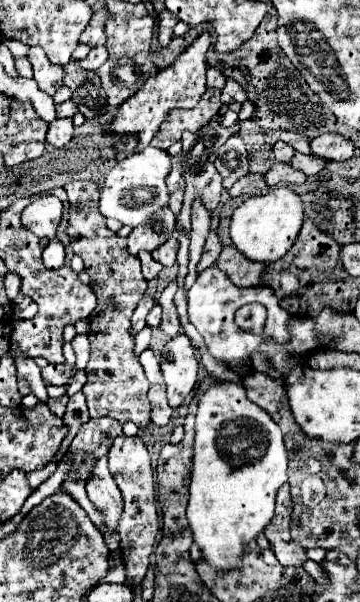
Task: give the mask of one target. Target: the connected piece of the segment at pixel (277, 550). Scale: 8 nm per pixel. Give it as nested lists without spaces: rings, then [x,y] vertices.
[[[284,484],[276,496],[276,516],[272,518],[272,524],[268,524],[268,528],[264,530],[264,536],[272,544],[272,550],[282,566],[304,566],[308,556],[306,550],[300,548],[290,536],[290,516],[290,486]]]

